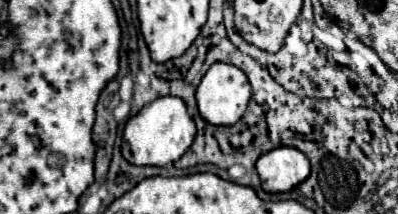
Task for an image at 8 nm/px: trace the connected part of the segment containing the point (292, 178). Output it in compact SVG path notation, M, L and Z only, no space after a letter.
M277 147L257 161L261 187L267 193L291 191L309 177L309 159L293 147Z

